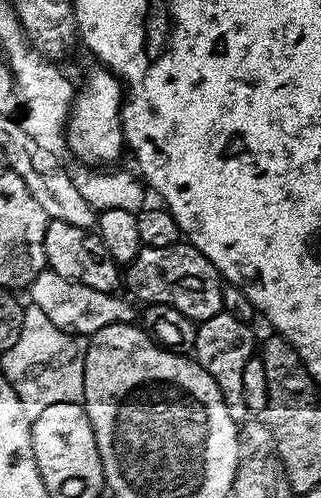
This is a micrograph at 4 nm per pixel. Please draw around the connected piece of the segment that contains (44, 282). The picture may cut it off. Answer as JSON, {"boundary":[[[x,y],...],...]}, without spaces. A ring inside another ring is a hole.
{"boundary":[[[49,270],[41,272],[30,284],[28,295],[30,295],[29,303],[33,307],[44,310],[44,314],[48,314],[48,318],[52,318],[52,322],[60,326],[60,330],[72,332],[75,336],[89,338],[94,333],[104,330],[104,326],[128,324],[136,316],[136,308],[135,312],[133,308],[135,305],[129,299],[121,300],[121,295],[92,290],[92,286],[84,286],[68,278],[60,278],[60,274]]]}

